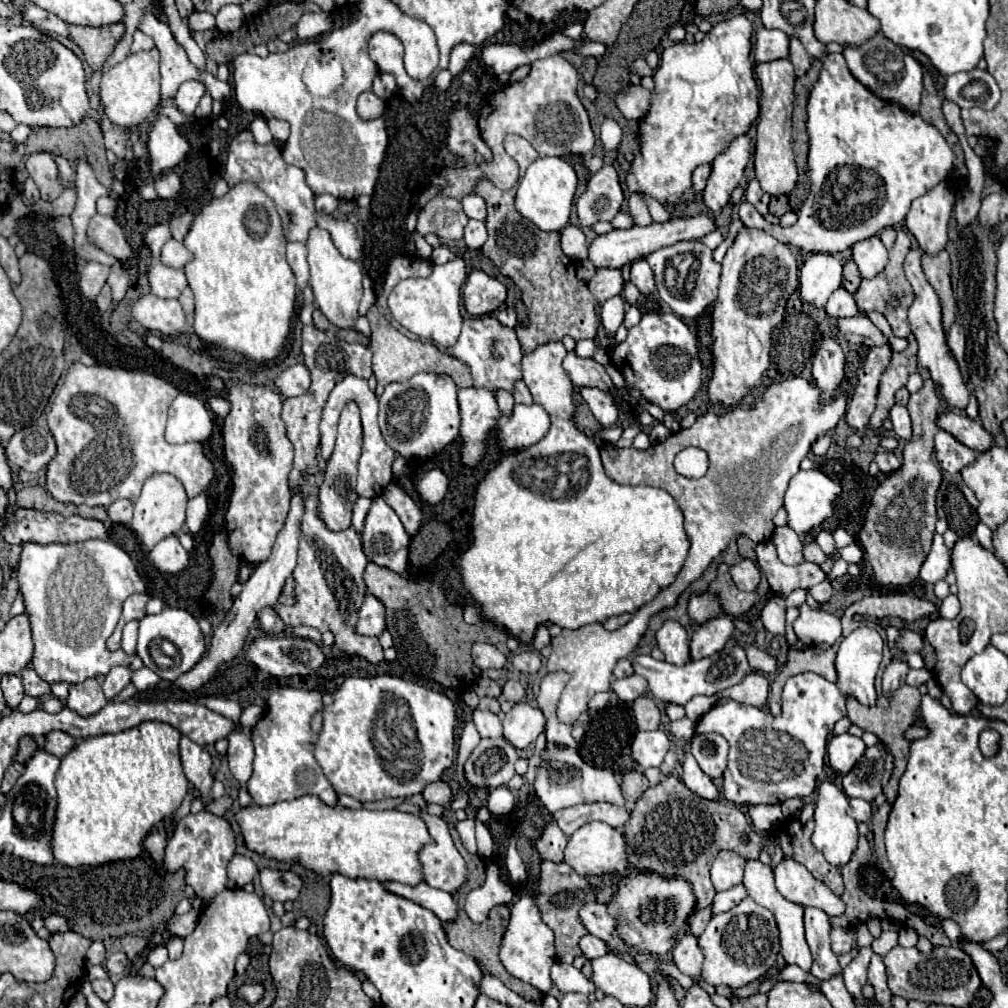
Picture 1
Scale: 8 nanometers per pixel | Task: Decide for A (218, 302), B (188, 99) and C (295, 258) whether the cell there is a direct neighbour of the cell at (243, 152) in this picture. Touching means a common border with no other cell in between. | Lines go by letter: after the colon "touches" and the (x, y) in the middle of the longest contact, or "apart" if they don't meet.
A: touches (269, 198)
B: apart
C: touches (297, 240)

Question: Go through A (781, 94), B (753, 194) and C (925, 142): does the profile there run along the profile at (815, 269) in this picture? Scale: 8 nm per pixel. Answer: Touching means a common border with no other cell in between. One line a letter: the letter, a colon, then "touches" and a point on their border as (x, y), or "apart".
A: apart
B: apart
C: touches (824, 252)

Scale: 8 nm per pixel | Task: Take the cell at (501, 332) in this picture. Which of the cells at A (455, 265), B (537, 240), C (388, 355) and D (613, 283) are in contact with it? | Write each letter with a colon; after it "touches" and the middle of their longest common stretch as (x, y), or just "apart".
A: touches (458, 336)
B: touches (518, 341)
C: touches (462, 361)
D: apart

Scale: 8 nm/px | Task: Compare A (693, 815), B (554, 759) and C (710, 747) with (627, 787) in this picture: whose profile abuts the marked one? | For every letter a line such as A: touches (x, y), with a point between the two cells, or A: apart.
A: touches (641, 795)
B: touches (621, 792)
C: apart

